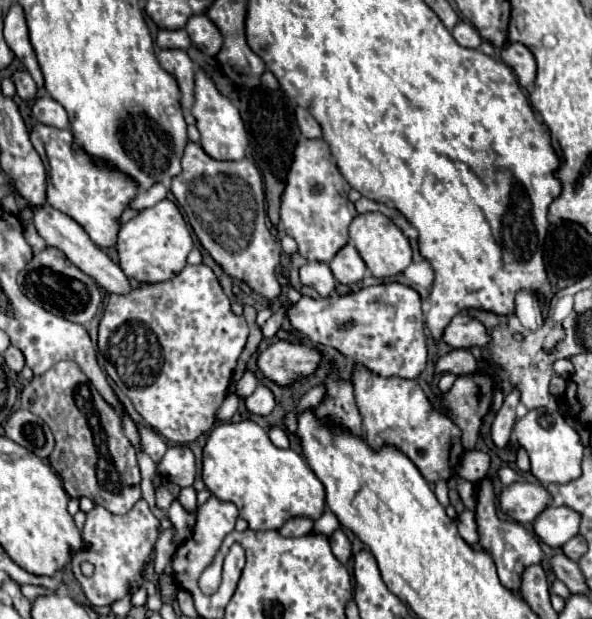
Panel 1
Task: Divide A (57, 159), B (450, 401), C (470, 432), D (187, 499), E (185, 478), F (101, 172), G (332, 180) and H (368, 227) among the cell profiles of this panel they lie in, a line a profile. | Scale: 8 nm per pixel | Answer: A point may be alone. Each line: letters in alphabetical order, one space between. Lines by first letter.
A F
B C
D
E
G
H

